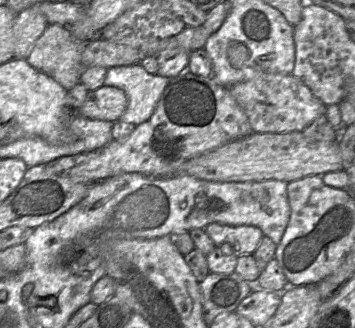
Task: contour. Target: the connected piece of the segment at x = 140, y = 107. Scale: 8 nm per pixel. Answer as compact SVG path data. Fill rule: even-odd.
M137 63L108 68L104 86L113 86L125 92L128 105L119 121L137 126L151 117L169 81L170 78L149 74Z

